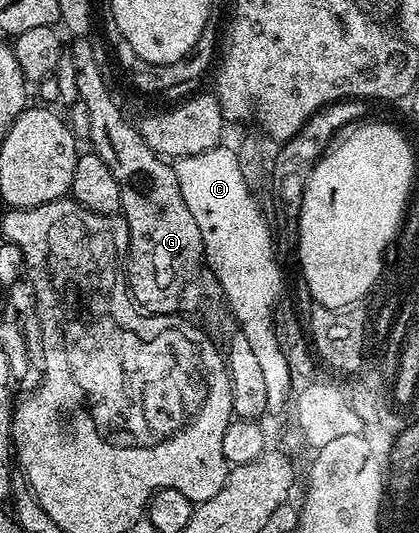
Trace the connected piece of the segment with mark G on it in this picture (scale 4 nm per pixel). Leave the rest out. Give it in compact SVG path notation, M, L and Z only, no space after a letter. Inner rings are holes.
M86 38L73 41L76 83L80 100L89 109L89 147L104 158L120 186L120 215L128 226L130 239L124 259L124 276L130 279L129 295L141 311L151 316L190 314L186 312L218 316L222 308L224 312L222 287L208 260L206 264L208 245L200 238L200 226L196 226L196 218L192 218L192 210L188 210L188 202L180 194L174 164L153 152L137 127L126 121L121 106L110 97L110 88L88 41Z

